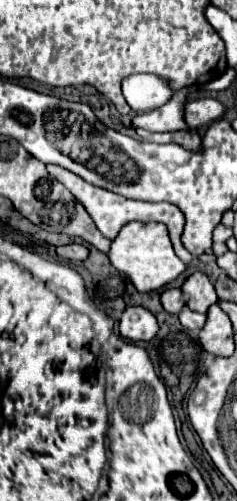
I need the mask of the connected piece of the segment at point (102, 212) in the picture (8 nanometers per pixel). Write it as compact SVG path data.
M46 165L48 167L48 173L52 173L52 177L56 177L82 205L84 209L88 211L88 215L92 217L94 225L98 227L98 231L108 237L108 239L114 239L120 231L120 227L124 223L130 223L130 221L158 221L158 223L164 223L170 231L170 239L172 239L172 245L174 245L174 251L176 255L188 265L192 261L192 255L184 249L184 245L180 243L180 235L182 235L182 229L184 229L184 215L180 213L180 209L172 203L144 203L144 201L132 201L132 199L126 199L126 197L120 197L112 191L106 191L106 189L100 189L100 187L94 187L90 185L88 181L84 181L82 177L74 175L72 171L60 167L60 165Z

